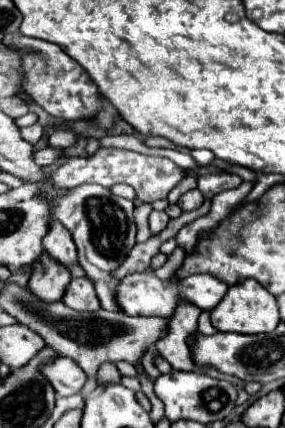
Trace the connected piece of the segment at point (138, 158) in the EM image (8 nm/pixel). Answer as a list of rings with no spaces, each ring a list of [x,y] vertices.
[[[98,148],[92,156],[68,156],[62,164],[48,176],[48,184],[56,190],[72,190],[80,184],[100,184],[100,186],[114,186],[114,184],[128,184],[136,190],[136,198],[142,202],[154,202],[166,198],[166,194],[184,178],[182,170],[168,158],[154,158],[144,156],[132,150],[122,148]]]

